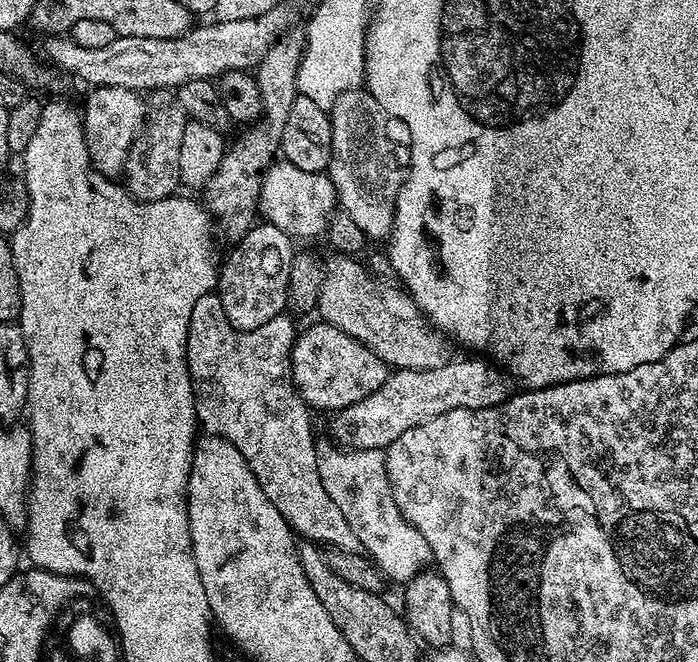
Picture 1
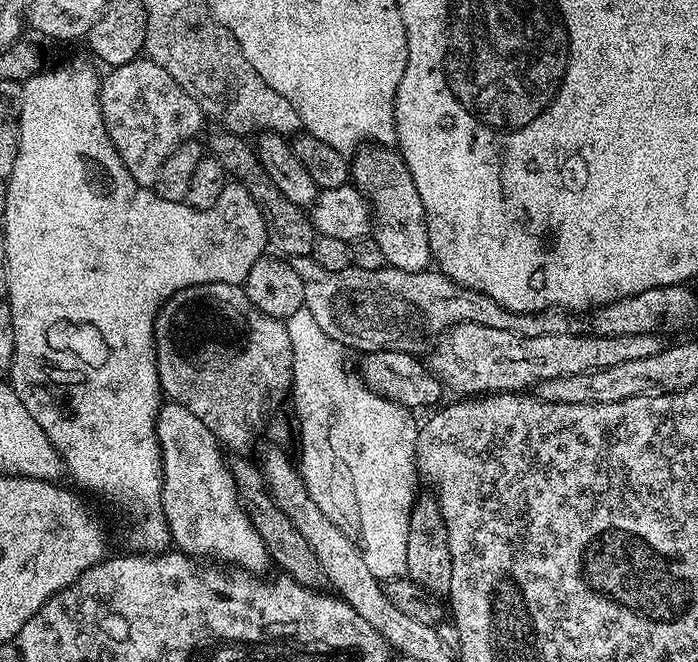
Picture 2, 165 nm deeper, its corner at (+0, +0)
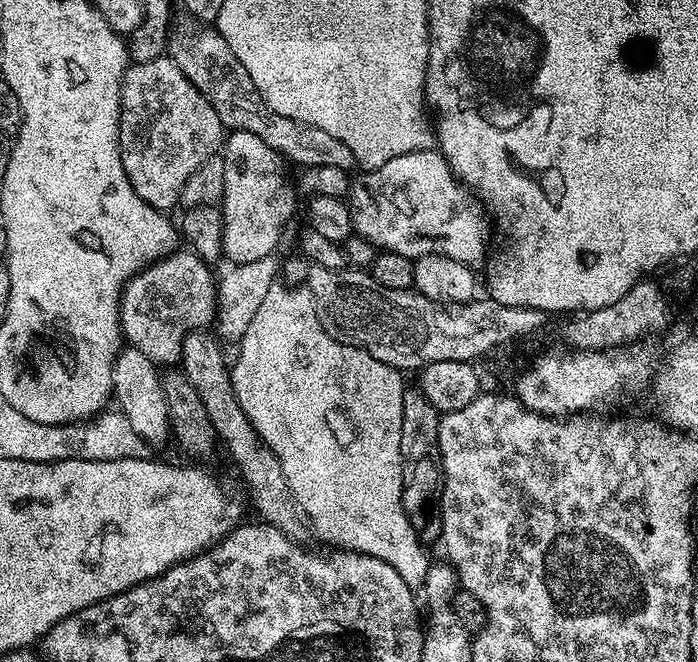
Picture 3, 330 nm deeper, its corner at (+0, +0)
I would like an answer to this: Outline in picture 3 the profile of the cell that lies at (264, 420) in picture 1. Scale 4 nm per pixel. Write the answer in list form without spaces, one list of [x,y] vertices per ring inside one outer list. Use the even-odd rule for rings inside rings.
[[[177,250],[136,273],[120,296],[123,339],[157,366],[179,365],[185,336],[207,329],[217,319],[218,280],[208,268],[197,252]]]

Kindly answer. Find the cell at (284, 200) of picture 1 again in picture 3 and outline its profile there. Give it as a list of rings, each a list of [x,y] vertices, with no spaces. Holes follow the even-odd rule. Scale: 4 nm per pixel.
[[[429,150],[427,152],[415,152],[414,154],[402,154],[398,158],[390,158],[390,162],[386,162],[382,166],[365,171],[365,176],[360,176],[351,181],[350,191],[346,197],[349,212],[352,215],[352,231],[355,235],[368,239],[377,249],[393,252],[394,254],[402,254],[410,261],[417,261],[421,256],[445,256],[446,258],[454,258],[458,262],[469,266],[477,266],[484,260],[484,255],[488,252],[488,220],[484,217],[486,213],[485,205],[479,196],[472,191],[468,185],[456,179],[452,172],[452,168],[446,162],[446,158],[439,150]]]

